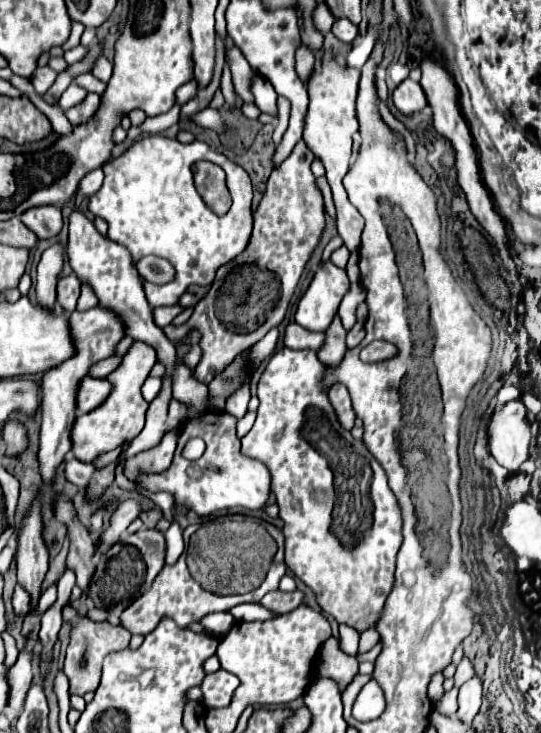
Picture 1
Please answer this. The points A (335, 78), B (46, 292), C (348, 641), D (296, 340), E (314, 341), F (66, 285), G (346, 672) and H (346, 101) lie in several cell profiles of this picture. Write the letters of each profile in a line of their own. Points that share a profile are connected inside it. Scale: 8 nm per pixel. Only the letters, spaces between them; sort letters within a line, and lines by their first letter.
A H
B
C
D E
F
G

